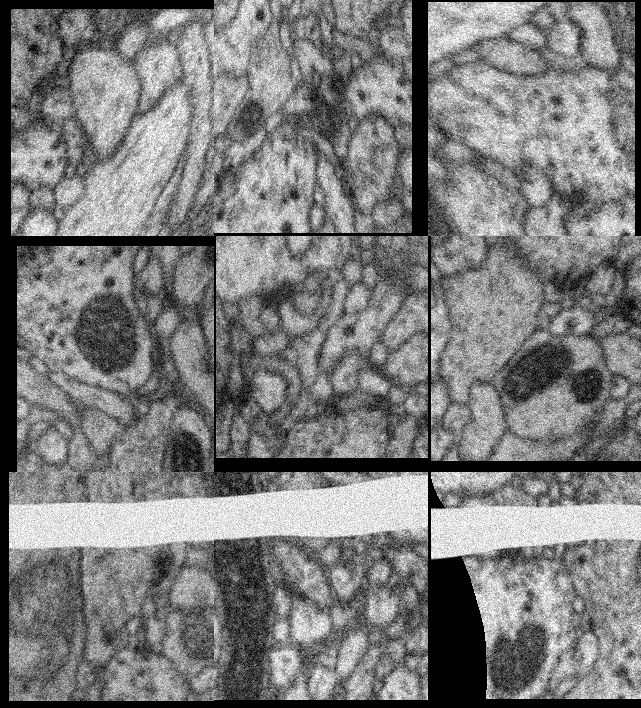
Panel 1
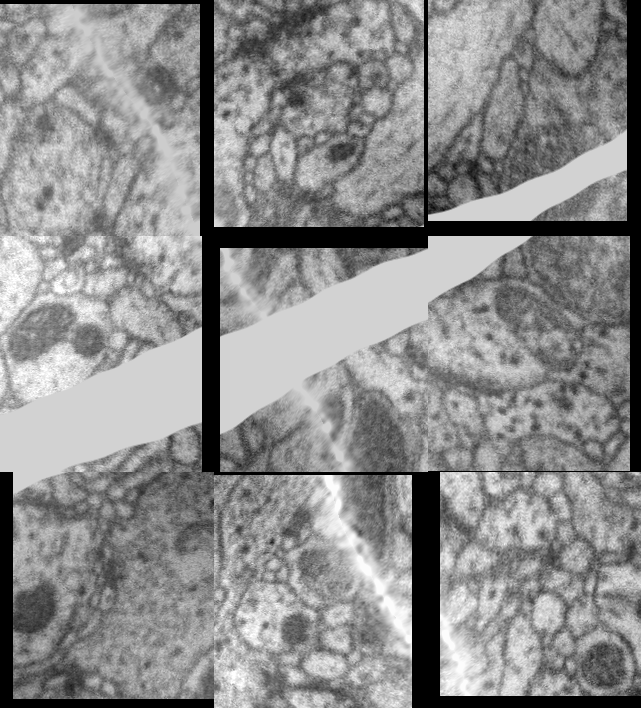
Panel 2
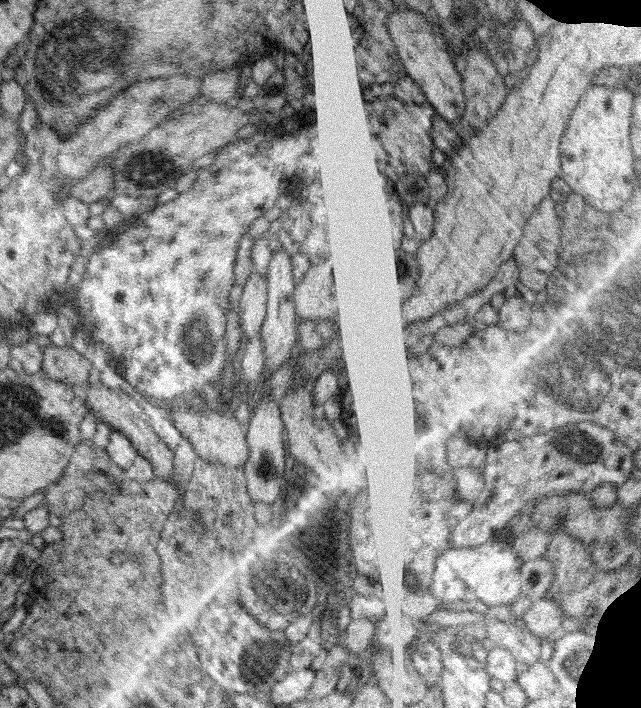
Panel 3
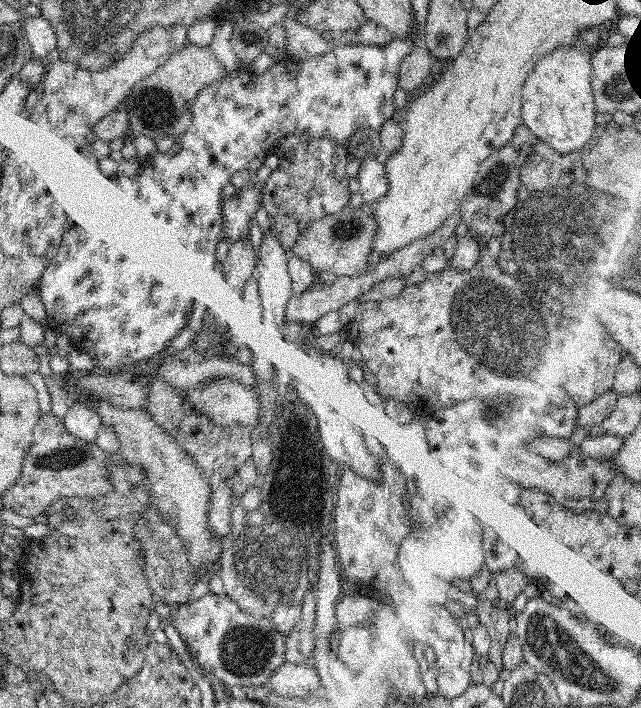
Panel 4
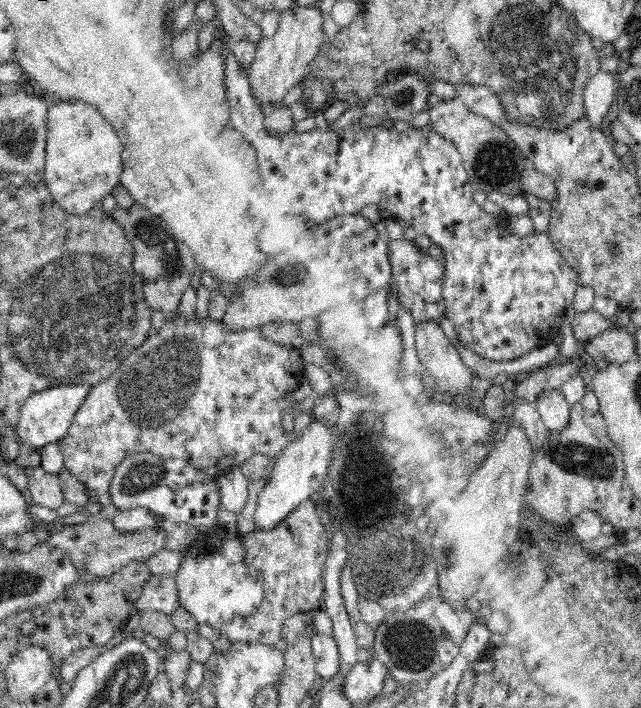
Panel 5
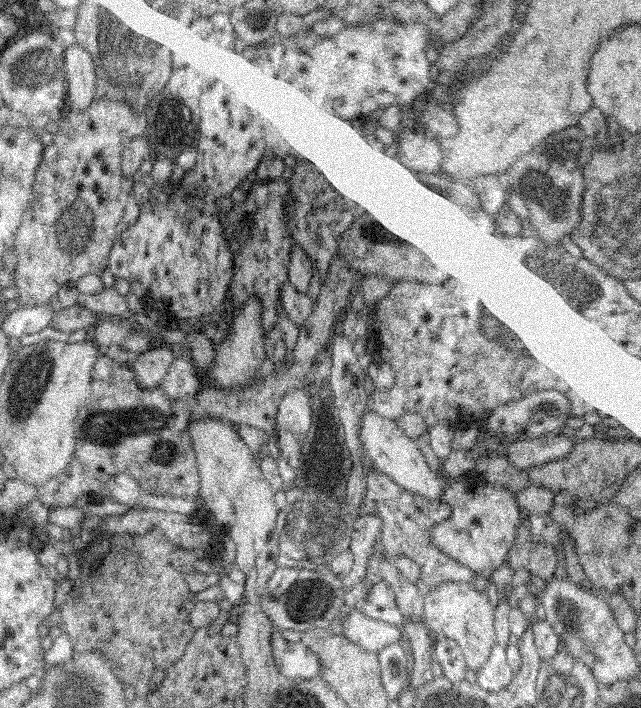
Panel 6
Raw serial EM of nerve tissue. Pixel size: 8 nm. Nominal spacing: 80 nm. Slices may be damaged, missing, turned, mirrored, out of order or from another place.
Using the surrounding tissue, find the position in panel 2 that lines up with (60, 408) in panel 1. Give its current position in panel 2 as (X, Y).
(159, 331)

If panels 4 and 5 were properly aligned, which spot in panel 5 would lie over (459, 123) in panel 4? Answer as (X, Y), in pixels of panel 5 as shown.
(189, 179)

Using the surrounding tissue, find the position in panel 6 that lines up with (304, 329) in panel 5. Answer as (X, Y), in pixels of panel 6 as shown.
(360, 289)

